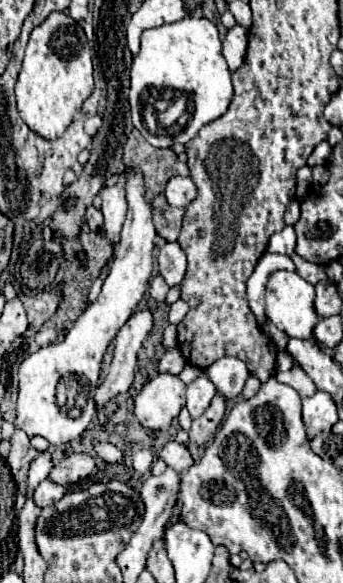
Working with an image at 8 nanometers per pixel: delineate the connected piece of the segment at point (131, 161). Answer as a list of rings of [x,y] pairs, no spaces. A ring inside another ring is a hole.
[[[133,129],[125,147],[123,147],[123,163],[127,167],[139,167],[145,175],[145,197],[151,199],[161,193],[167,181],[175,175],[189,175],[185,163],[177,159],[173,149],[155,149],[151,147],[143,135]]]

